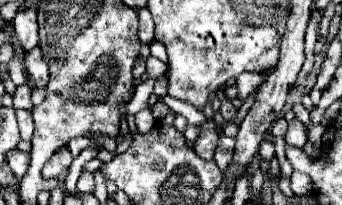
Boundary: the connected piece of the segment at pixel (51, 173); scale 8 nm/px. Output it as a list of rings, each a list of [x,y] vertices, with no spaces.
[[[63,146],[59,152],[51,156],[51,160],[43,168],[43,178],[57,178],[61,172],[65,172],[73,162],[73,156],[67,146]]]

